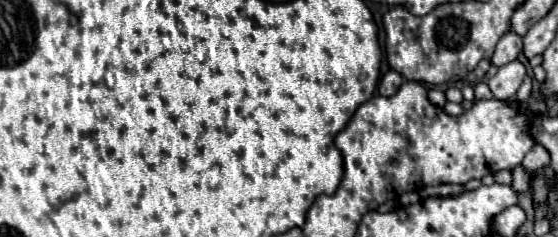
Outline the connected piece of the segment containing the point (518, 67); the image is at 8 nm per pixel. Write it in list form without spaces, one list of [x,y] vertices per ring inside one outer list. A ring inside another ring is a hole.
[[[511,61],[511,63],[503,65],[489,79],[489,87],[491,87],[495,99],[501,99],[501,101],[513,99],[521,81],[523,81],[523,77],[525,77],[525,65],[521,61]]]

